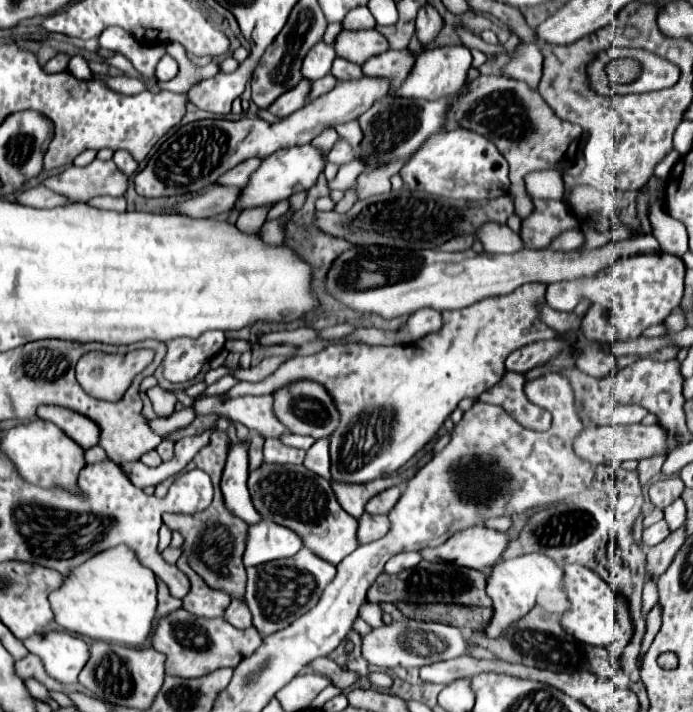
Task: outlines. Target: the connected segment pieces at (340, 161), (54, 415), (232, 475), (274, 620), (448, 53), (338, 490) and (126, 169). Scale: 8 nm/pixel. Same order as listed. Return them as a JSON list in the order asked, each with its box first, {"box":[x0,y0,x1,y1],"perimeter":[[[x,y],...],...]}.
[{"box":[329,139,355,165],"perimeter":[[[337,139],[335,145],[333,145],[333,149],[329,151],[329,161],[335,163],[335,165],[345,165],[345,163],[349,163],[353,157],[355,157],[355,155],[353,155],[351,147],[349,147],[347,141],[343,141],[343,139]]]},{"box":[37,405,99,449],"perimeter":[[[41,405],[37,409],[37,415],[41,419],[55,423],[61,431],[65,431],[83,449],[91,449],[99,443],[99,425],[95,425],[95,421],[89,421],[89,417],[75,413],[73,409],[63,409],[57,405],[51,405],[51,407]]]},{"box":[221,443,261,525],"perimeter":[[[235,443],[227,457],[227,465],[221,479],[221,493],[225,499],[227,509],[235,513],[235,517],[255,525],[261,521],[261,515],[255,511],[251,503],[251,495],[247,489],[247,475],[249,475],[249,457],[247,445]]]},{"box":[245,547,333,637],"perimeter":[[[303,547],[295,557],[279,559],[279,561],[269,561],[263,565],[255,565],[247,569],[247,593],[245,599],[249,599],[249,611],[253,615],[253,625],[257,631],[267,637],[279,629],[285,629],[307,613],[321,597],[323,589],[327,583],[333,579],[333,565],[323,561],[321,557],[313,555],[307,547]]]},{"box":[389,45,471,99],"perimeter":[[[465,45],[439,46],[425,51],[417,57],[415,69],[411,71],[411,77],[399,85],[399,93],[389,93],[393,97],[419,97],[419,99],[439,99],[445,97],[447,93],[457,93],[465,81],[467,81],[467,71],[471,67],[471,53]]]},{"box":[331,477,401,517],"perimeter":[[[383,477],[383,479],[375,479],[369,481],[367,485],[343,485],[339,481],[331,481],[333,489],[335,489],[335,497],[339,499],[339,505],[353,517],[359,517],[365,511],[365,505],[371,497],[375,497],[377,493],[393,487],[393,485],[401,485],[401,477]]]},{"box":[113,151,137,175],"perimeter":[[[115,151],[115,155],[113,155],[113,161],[115,161],[115,165],[125,173],[125,175],[133,175],[135,171],[137,171],[137,161],[131,157],[131,153],[127,153],[127,151]]]}]

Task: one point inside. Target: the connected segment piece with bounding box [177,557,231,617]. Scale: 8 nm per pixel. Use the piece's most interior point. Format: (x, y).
(203, 601)

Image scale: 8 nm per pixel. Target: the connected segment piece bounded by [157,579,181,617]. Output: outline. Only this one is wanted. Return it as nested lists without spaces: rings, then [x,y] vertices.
[[[157,579],[157,587],[159,587],[159,593],[157,593],[157,601],[159,601],[159,605],[157,605],[157,615],[159,615],[159,617],[163,617],[163,615],[171,613],[173,609],[181,607],[181,599],[171,597],[171,593],[169,593],[167,585],[163,585],[163,581]]]

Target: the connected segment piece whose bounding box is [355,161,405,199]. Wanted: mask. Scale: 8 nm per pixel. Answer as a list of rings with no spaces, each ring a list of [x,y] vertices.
[[[393,161],[391,165],[381,165],[375,171],[367,171],[361,173],[357,177],[357,193],[359,199],[363,197],[371,197],[371,195],[381,195],[381,193],[389,193],[391,191],[391,175],[399,173],[399,169],[403,167],[405,161]]]

